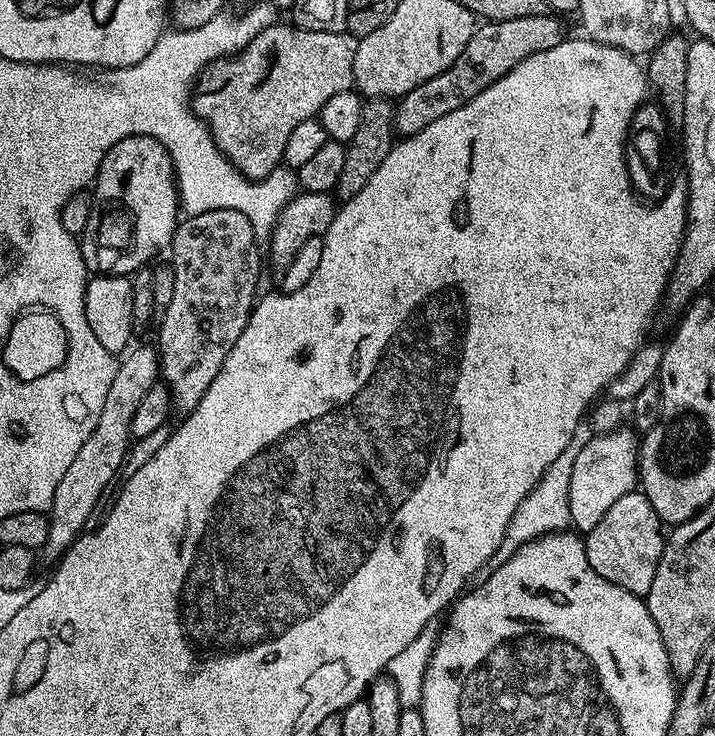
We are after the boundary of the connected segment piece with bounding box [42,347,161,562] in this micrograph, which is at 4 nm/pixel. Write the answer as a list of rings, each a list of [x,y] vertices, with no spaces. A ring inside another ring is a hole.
[[[155,347],[135,348],[123,357],[125,360],[121,359],[117,363],[114,382],[110,382],[98,426],[90,430],[90,438],[82,442],[78,454],[74,454],[74,462],[70,462],[66,474],[62,474],[58,490],[54,490],[52,506],[47,513],[48,540],[42,549],[43,555],[48,555],[52,562],[59,561],[64,551],[89,527],[88,519],[91,518],[92,511],[99,506],[108,483],[119,474],[120,467],[128,456],[128,443],[133,443],[134,440],[130,422],[134,419],[136,409],[142,403],[146,390],[150,390],[150,386],[161,379],[159,351]]]

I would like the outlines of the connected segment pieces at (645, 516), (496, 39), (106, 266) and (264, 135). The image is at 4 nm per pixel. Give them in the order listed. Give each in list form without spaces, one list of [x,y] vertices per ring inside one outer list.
[[[637,490],[622,494],[622,498],[602,514],[598,526],[583,537],[586,558],[590,558],[590,566],[594,566],[606,582],[614,582],[614,586],[622,586],[622,590],[630,590],[630,594],[635,596],[647,597],[666,539],[660,528],[662,522],[643,492]]]
[[[545,14],[481,23],[470,38],[466,50],[462,50],[460,57],[446,71],[430,78],[430,82],[422,82],[422,86],[414,86],[414,90],[399,97],[395,105],[397,133],[405,137],[418,134],[418,130],[426,130],[430,122],[446,118],[446,114],[458,110],[458,106],[466,106],[470,98],[482,94],[486,86],[510,74],[510,70],[514,70],[518,62],[530,58],[530,54],[538,54],[542,50],[550,50],[550,46],[561,44],[566,39],[563,22],[555,15]]]
[[[127,136],[122,138],[122,142],[118,142],[114,146],[110,146],[110,150],[104,154],[100,169],[94,181],[94,203],[92,205],[92,213],[90,214],[90,222],[86,222],[86,230],[84,235],[79,237],[80,253],[84,256],[84,264],[93,273],[103,274],[106,276],[128,276],[135,274],[145,267],[160,251],[167,249],[172,243],[172,236],[176,232],[176,226],[181,219],[182,209],[180,206],[180,193],[176,187],[176,171],[172,169],[172,156],[162,146],[162,142],[158,142],[149,136]]]
[[[273,22],[269,28],[264,28],[249,42],[241,52],[237,52],[223,60],[217,60],[215,64],[208,65],[200,73],[200,79],[194,85],[194,111],[198,119],[203,120],[207,135],[214,138],[214,142],[222,150],[222,154],[236,169],[243,174],[247,180],[264,180],[274,171],[281,167],[286,150],[286,142],[290,139],[290,134],[298,127],[301,122],[319,117],[322,106],[334,98],[334,94],[342,94],[353,87],[352,79],[354,78],[354,54],[358,43],[357,37],[351,32],[319,32],[318,30],[306,30],[298,28],[291,23]]]

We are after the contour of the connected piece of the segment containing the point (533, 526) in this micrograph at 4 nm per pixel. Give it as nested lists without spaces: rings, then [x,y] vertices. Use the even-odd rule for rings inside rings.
[[[582,422],[574,430],[572,442],[566,446],[566,450],[562,454],[558,454],[558,458],[554,458],[554,462],[542,474],[542,478],[534,486],[534,490],[530,490],[530,494],[526,494],[526,498],[522,498],[522,506],[518,506],[518,510],[514,510],[514,518],[510,518],[510,526],[506,526],[502,546],[498,546],[498,550],[494,550],[494,554],[490,554],[490,558],[484,564],[483,571],[485,573],[491,574],[494,570],[498,570],[498,566],[502,566],[502,562],[510,559],[526,542],[537,540],[539,536],[549,536],[551,532],[565,531],[569,527],[570,470],[574,470],[574,458],[578,458],[580,447],[587,442],[589,435],[589,425]]]

